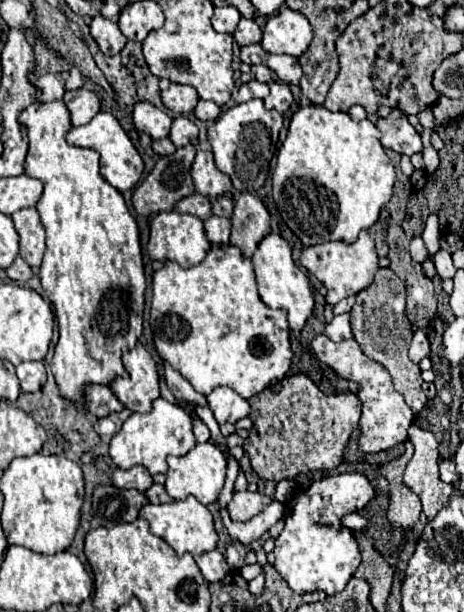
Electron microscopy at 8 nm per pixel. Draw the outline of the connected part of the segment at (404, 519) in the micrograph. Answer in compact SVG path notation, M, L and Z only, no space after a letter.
M405 442L405 452L403 456L387 462L381 466L381 474L389 480L389 522L393 526L411 530L421 514L421 504L419 504L419 496L415 492L411 492L411 488L407 488L407 484L403 484L403 472L407 462L413 456L413 444Z

